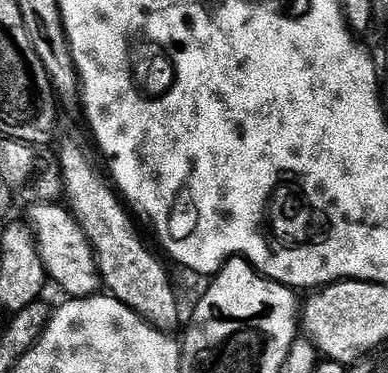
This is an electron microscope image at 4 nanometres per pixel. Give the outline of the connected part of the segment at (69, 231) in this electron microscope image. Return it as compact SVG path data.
M34 202L28 206L27 221L34 230L38 253L50 280L66 292L68 298L83 298L98 294L102 277L98 273L95 253L83 228L66 206L56 202Z

